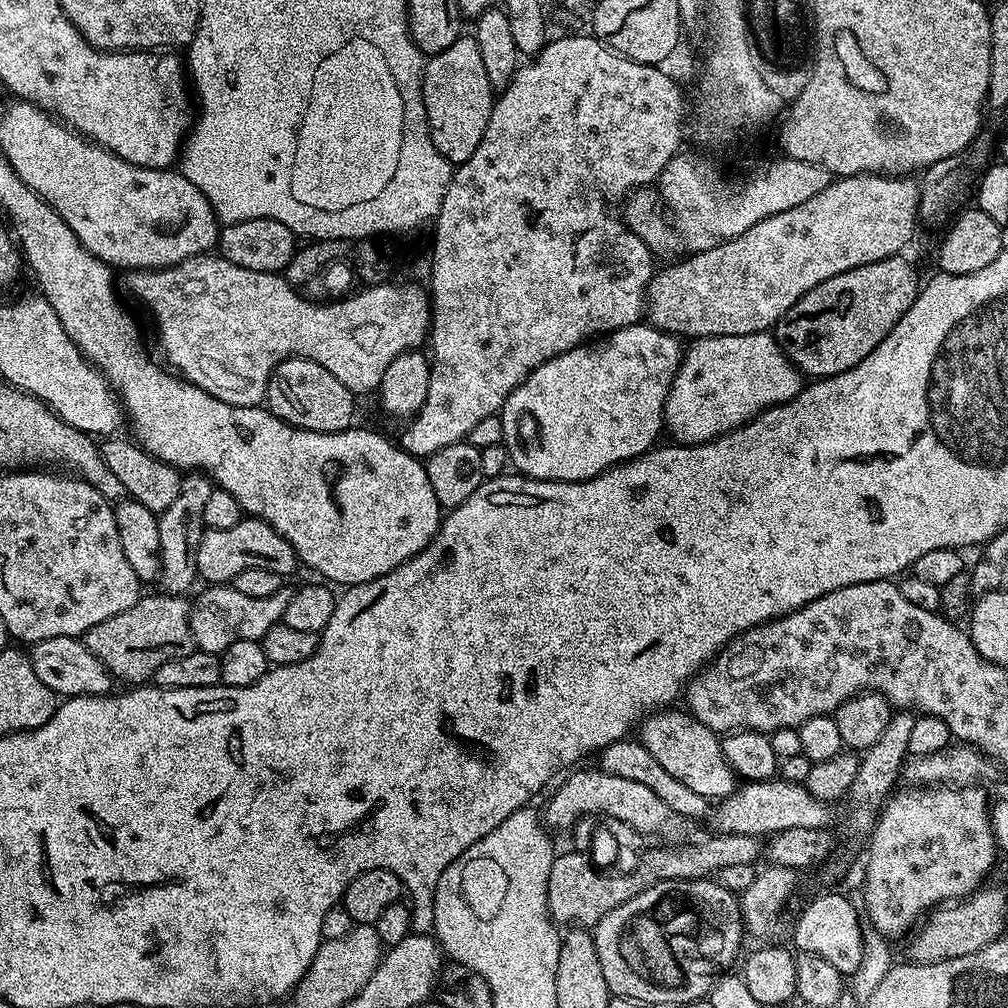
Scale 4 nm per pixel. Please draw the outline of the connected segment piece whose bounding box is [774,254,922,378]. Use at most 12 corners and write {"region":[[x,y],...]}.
{"region":[[897,254],[834,274],[776,323],[808,378],[862,362],[922,280]]}

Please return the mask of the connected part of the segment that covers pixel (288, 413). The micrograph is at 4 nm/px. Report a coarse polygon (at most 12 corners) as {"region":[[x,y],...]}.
{"region":[[289,356],[266,407],[311,432],[353,427],[357,397],[326,366]]}

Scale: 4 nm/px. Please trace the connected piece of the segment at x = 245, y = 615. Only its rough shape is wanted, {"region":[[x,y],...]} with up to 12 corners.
{"region":[[208,586],[188,610],[199,651],[263,640],[283,621],[284,590],[249,598]]}

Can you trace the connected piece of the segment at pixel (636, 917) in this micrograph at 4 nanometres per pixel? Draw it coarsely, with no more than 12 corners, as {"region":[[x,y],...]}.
{"region":[[662,880],[594,926],[612,996],[703,1000],[741,955],[741,901]]}

